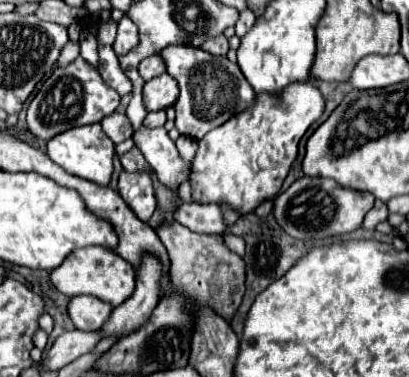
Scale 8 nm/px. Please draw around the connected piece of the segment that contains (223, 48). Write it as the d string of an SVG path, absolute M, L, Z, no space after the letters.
M220 34L218 38L208 38L200 48L206 50L206 52L210 52L210 54L216 54L216 56L226 56L226 52L228 52L228 40L226 40L224 34Z

